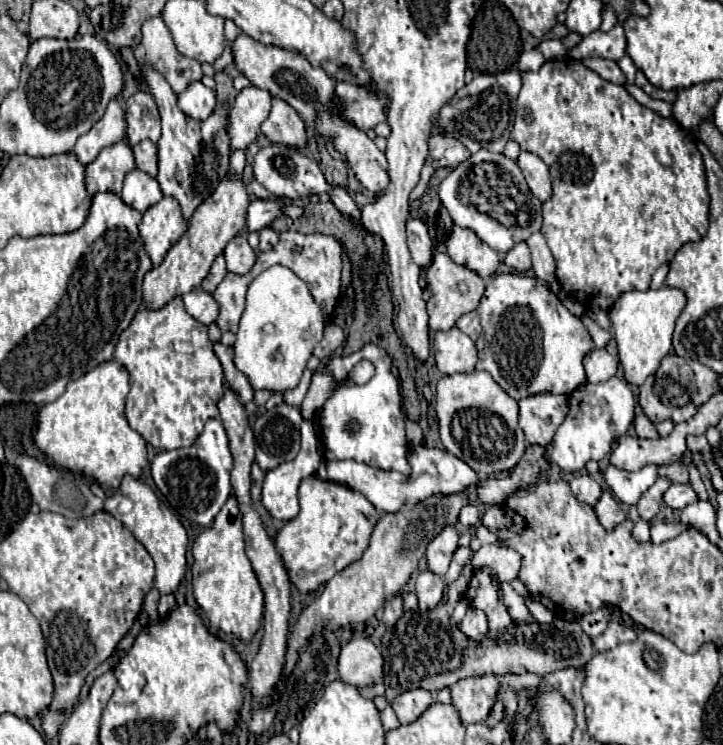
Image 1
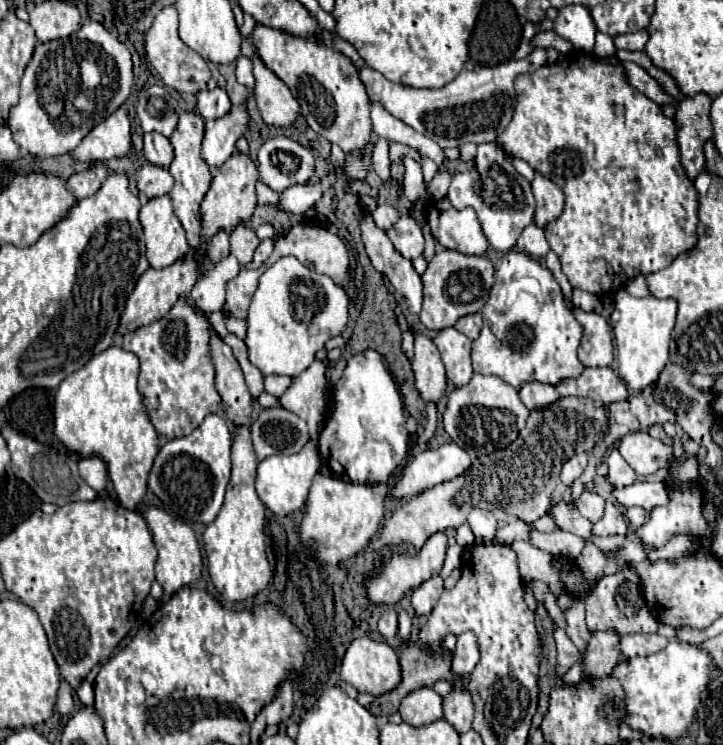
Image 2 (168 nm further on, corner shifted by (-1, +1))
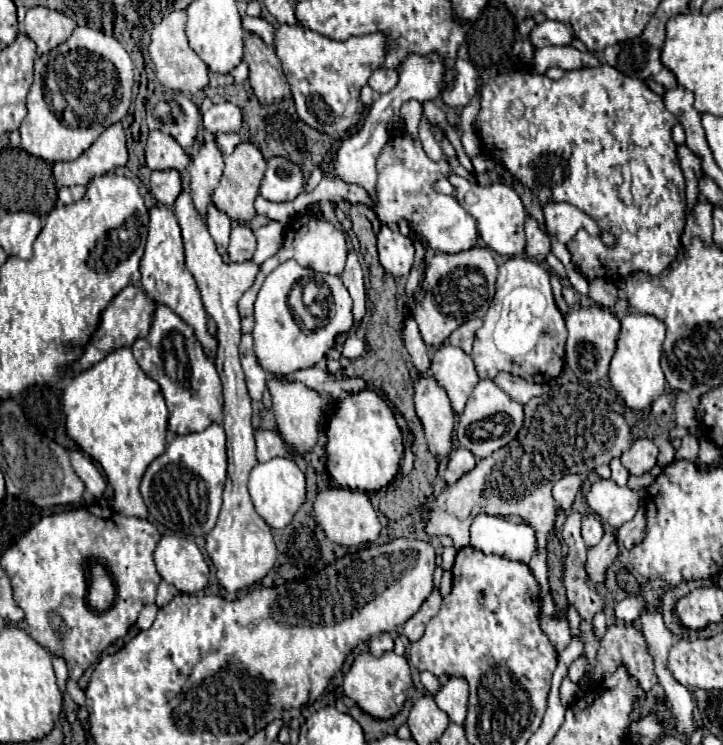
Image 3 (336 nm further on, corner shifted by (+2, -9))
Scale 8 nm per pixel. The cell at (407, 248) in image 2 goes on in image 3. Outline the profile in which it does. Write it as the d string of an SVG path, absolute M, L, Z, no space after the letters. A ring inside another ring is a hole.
M382 226L378 232L380 264L392 278L406 278L414 264L414 244L408 236Z

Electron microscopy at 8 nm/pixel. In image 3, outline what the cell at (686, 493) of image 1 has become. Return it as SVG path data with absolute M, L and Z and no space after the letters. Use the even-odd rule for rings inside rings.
M612 480L594 482L586 500L592 512L612 528L620 528L624 522L632 520L640 508L640 496L630 488L616 486Z

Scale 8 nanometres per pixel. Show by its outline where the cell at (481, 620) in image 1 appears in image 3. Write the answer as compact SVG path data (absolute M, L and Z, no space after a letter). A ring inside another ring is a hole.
M452 676L434 700L438 708L442 708L450 716L452 722L464 724L468 708L468 682L462 676Z

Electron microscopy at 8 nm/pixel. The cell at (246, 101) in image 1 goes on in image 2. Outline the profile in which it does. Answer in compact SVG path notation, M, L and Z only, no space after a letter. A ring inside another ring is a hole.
M241 104L219 120L205 120L205 138L201 144L203 160L215 168L229 160L235 150L235 142L245 134L247 110Z

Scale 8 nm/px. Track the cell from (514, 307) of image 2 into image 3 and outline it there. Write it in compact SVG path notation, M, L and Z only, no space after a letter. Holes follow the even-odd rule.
M508 258L498 268L496 296L470 352L478 376L494 380L500 372L508 372L528 382L548 384L564 368L564 342L566 324L552 298L548 270L528 258Z

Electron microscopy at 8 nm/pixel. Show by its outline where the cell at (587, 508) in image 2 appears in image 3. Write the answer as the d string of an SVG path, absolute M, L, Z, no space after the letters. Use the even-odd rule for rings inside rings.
M588 512L584 518L582 518L582 538L586 542L586 546L594 546L600 542L604 534L604 526L600 522L600 518L592 512Z

